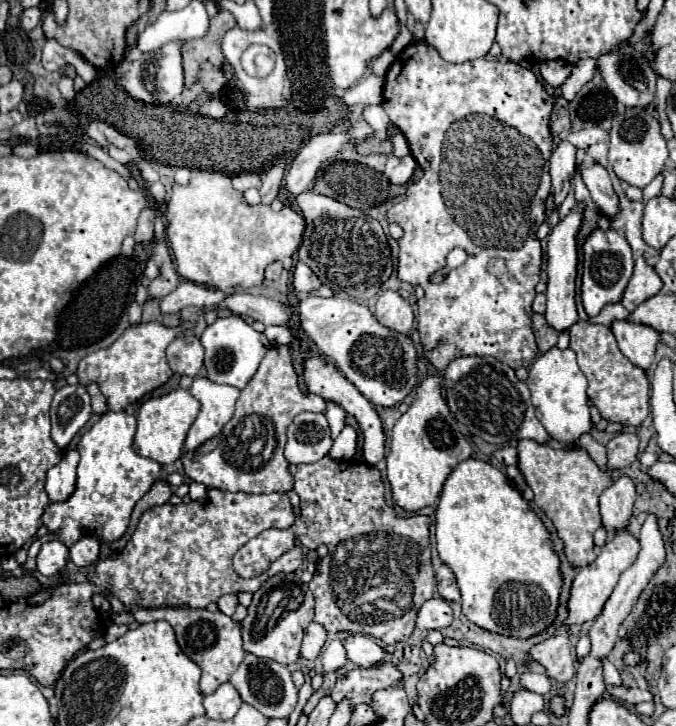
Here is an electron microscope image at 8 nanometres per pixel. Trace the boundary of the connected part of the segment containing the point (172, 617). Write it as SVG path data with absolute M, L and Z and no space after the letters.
M132 607L130 613L138 623L150 623L150 621L168 621L174 631L176 639L182 647L182 651L200 665L202 669L202 679L200 679L200 691L202 695L214 693L222 683L230 679L230 675L238 669L240 661L244 659L244 649L242 649L242 637L240 637L240 627L224 613L216 611L210 613L206 609L174 609L174 607L156 607L156 609L144 609L144 607Z

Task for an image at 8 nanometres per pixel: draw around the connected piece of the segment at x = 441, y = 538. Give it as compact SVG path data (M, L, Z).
M470 457L450 471L436 507L436 549L440 559L456 575L462 593L462 611L472 623L500 635L526 639L542 633L554 621L562 585L558 555L550 549L550 535L542 521L518 489L510 485L508 477L492 463Z

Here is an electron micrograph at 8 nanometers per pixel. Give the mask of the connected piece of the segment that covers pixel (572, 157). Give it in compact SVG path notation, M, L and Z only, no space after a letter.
M562 139L550 157L551 193L556 209L564 203L570 191L570 179L574 175L574 169L576 169L576 147L568 145L568 141Z

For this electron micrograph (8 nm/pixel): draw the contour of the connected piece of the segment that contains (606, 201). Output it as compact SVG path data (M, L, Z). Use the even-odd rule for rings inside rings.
M592 163L588 167L578 165L578 173L582 175L582 181L586 183L586 187L592 193L592 199L596 201L600 211L604 215L618 213L618 197L616 197L614 189L612 189L608 171L600 163Z

